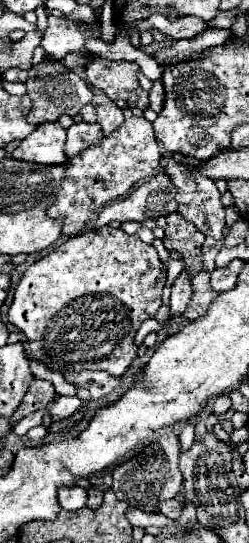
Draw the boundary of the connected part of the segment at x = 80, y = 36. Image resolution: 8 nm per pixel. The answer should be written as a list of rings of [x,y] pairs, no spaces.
[[[49,16],[49,26],[43,34],[41,46],[51,58],[61,60],[69,52],[87,52],[85,50],[85,38],[99,38],[97,32],[89,32],[87,24],[83,22],[71,22],[69,18],[55,18]]]

